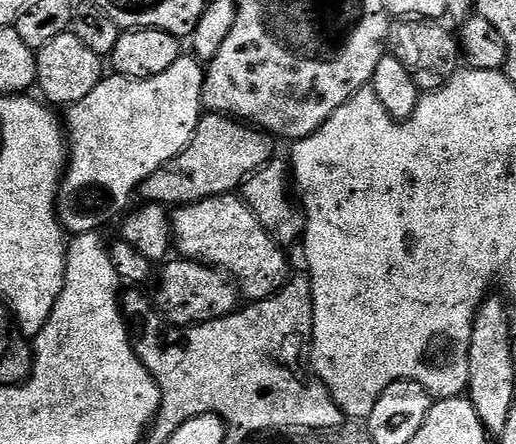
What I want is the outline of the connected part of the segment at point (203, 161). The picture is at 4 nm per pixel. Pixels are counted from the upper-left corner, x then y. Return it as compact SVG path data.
M204 114L189 145L185 145L185 149L177 153L177 157L161 165L161 169L143 180L142 198L164 205L182 205L234 192L256 167L264 167L271 162L276 154L271 142L273 139L268 132L229 115Z

